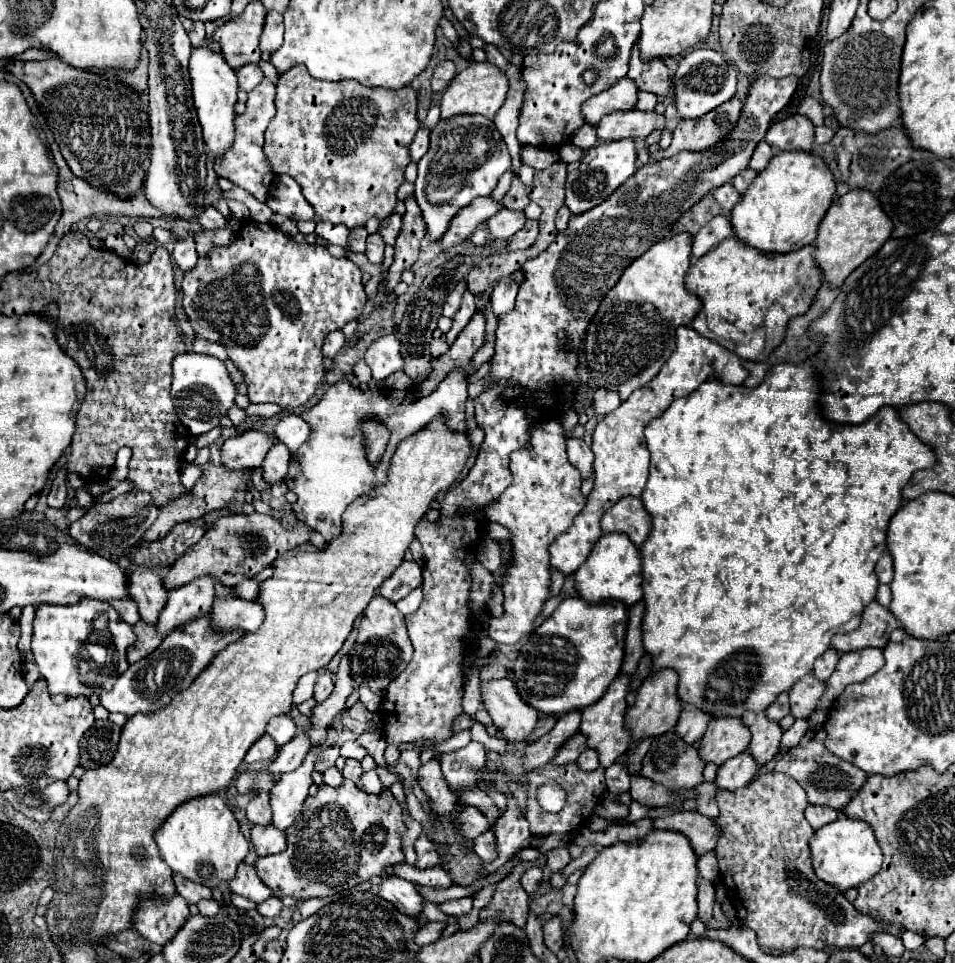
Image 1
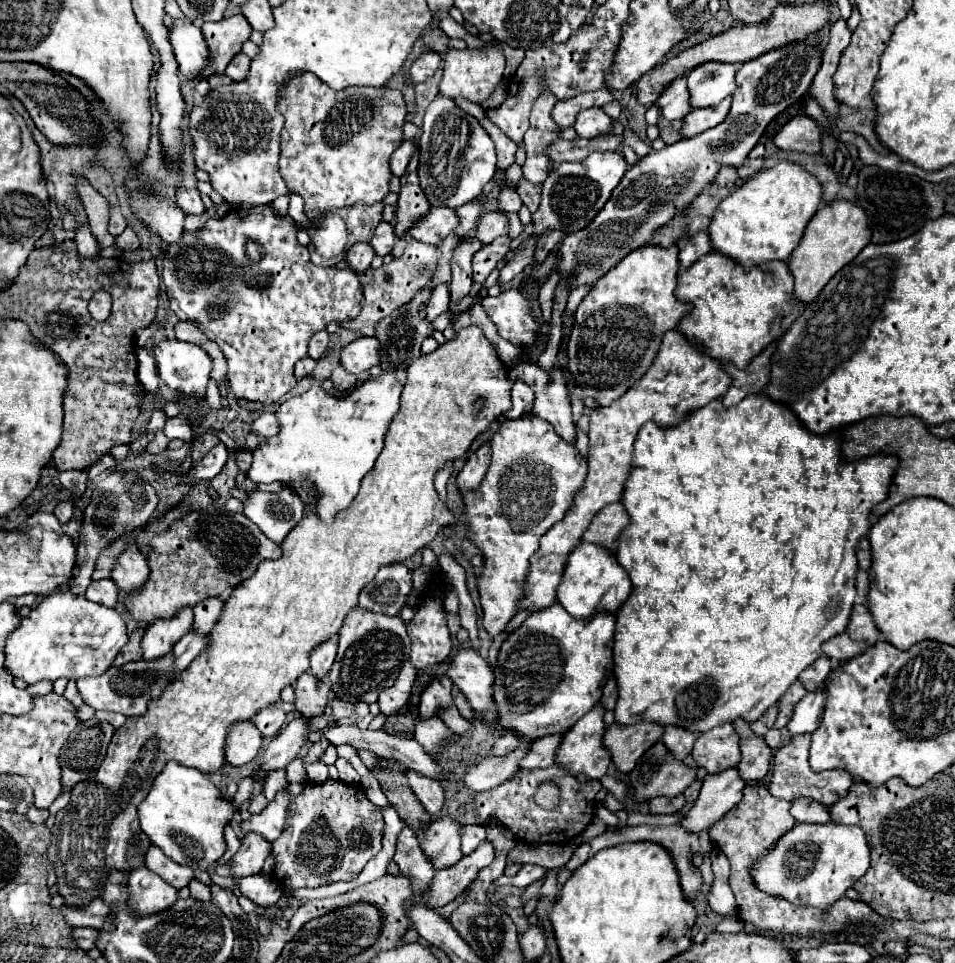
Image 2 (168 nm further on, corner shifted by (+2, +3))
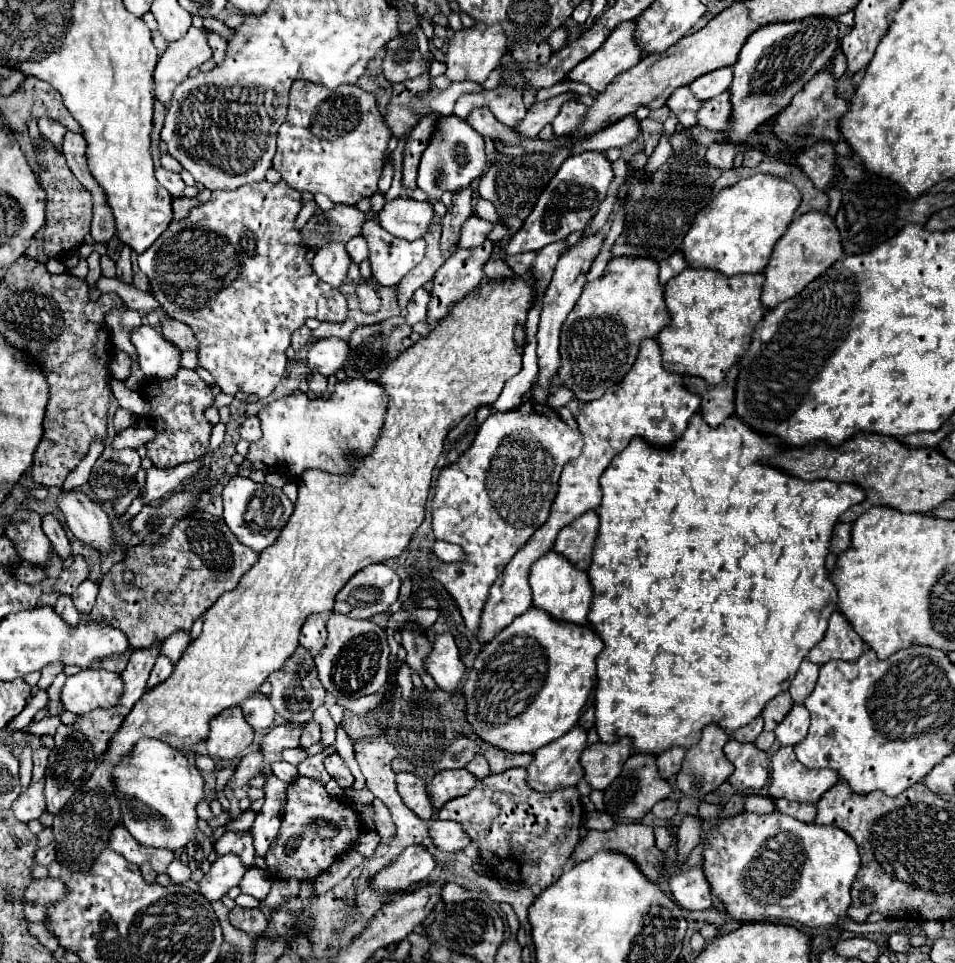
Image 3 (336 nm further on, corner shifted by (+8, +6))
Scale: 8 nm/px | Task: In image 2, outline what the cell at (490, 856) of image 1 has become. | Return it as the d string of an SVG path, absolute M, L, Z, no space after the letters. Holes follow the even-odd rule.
M479 824L463 826L461 828L461 852L463 854L471 854L485 838L487 838L485 826L479 826Z

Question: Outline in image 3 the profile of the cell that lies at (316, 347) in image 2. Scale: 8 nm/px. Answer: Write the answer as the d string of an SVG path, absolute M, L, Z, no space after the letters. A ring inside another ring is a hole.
M303 325L303 327L299 327L299 329L293 333L293 337L291 337L291 347L293 347L295 351L299 351L299 349L303 349L303 347L309 343L309 339L311 339L311 329L309 329L307 325Z

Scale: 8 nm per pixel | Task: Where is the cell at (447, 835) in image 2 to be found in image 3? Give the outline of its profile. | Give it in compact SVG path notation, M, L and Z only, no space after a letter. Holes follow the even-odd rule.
M411 845L397 861L377 873L377 877L373 879L373 887L379 893L407 891L411 889L411 885L427 881L435 867L435 857L423 845Z

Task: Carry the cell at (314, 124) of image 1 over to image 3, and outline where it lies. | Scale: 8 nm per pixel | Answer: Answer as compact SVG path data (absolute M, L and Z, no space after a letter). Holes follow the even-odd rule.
M297 79L293 81L289 93L289 111L285 123L279 127L277 137L277 153L273 157L273 169L281 173L283 181L307 193L323 193L333 203L349 203L355 205L365 197L371 197L377 191L377 181L383 171L383 157L391 139L391 127L385 123L379 113L377 99L363 91L359 85L341 85L335 95L321 85Z

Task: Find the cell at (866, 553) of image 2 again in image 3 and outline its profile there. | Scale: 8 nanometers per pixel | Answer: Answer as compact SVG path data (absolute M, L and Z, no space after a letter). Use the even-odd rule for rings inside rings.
M837 523L835 527L835 537L831 541L831 553L841 555L847 551L851 545L851 525L849 523Z

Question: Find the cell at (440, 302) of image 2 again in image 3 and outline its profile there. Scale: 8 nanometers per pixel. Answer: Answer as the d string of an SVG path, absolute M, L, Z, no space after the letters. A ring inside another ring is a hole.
M417 289L413 299L407 305L407 317L405 321L409 325L415 325L419 321L427 319L427 305L429 305L429 293L425 289Z

